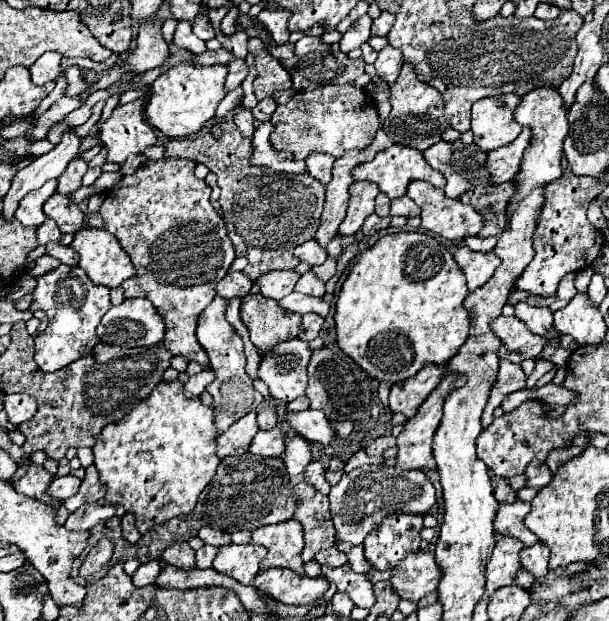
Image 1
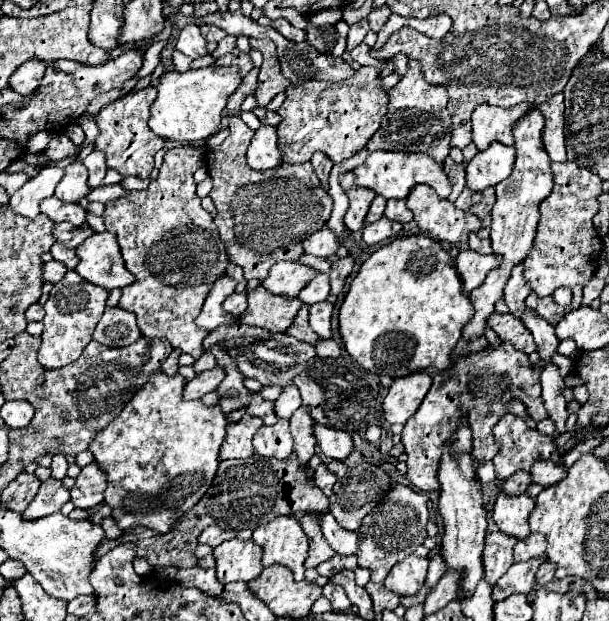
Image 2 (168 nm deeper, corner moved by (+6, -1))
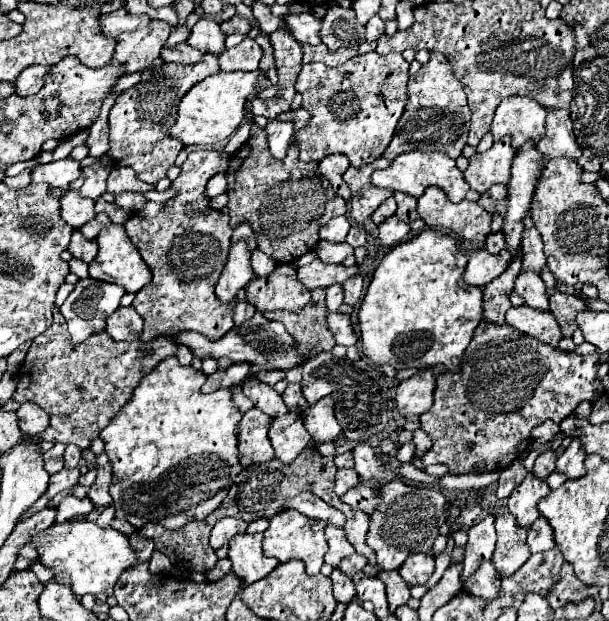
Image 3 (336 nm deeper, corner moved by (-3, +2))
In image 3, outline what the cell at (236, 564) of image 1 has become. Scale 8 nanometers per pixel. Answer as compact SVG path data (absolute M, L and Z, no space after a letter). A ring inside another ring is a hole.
M236 534L230 540L228 558L232 562L232 572L236 572L236 576L246 584L268 576L278 566L276 558L264 556L262 534Z

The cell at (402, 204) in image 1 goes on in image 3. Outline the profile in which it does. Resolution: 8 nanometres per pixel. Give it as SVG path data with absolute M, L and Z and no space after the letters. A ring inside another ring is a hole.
M396 192L394 194L396 198L396 204L398 204L398 210L396 210L396 216L404 222L414 222L418 218L418 212L416 212L416 198L410 196L410 194L404 194L404 192Z

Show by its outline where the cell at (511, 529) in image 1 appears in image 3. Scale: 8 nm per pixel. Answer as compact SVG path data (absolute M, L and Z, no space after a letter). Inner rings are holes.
M528 474L520 486L514 488L514 492L508 498L508 510L514 514L516 524L530 528L538 520L538 500L550 494L550 488L544 480L538 480L536 476Z

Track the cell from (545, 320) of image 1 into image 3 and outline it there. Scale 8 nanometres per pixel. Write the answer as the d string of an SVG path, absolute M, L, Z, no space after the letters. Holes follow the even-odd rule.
M524 218L524 236L522 236L522 270L536 270L542 272L546 266L546 256L542 252L542 238L532 224L532 218Z

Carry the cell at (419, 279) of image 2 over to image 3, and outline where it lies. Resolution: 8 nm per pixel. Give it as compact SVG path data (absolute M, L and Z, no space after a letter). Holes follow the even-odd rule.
M422 230L418 236L394 246L378 264L358 310L364 354L374 364L390 364L396 370L444 364L450 372L456 372L462 352L482 320L482 290L470 288L462 280L466 262L468 258L458 250L454 238L440 230Z

